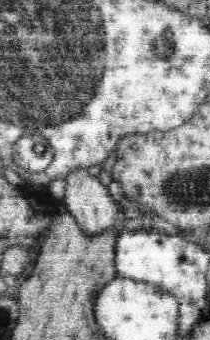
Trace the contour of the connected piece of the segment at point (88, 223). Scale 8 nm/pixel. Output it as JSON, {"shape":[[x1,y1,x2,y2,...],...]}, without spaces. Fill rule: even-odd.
{"shape":[[87,169,81,172,71,172,66,180,66,190,64,192,63,206,71,219,75,220,75,225,83,235,83,239,95,240,115,225,115,215,117,215,119,204,110,196,107,187,103,186,97,177,91,176]]}

